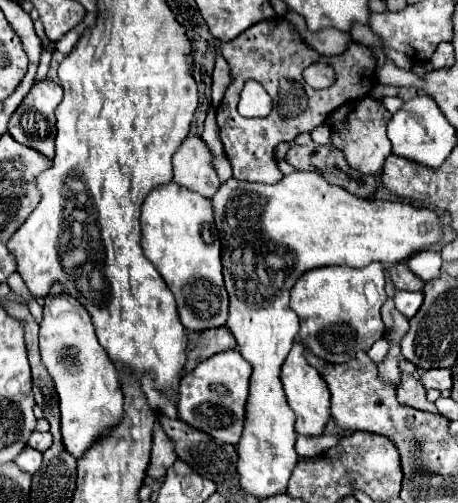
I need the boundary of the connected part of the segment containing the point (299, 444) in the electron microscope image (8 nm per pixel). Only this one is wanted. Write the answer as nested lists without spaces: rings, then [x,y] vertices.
[[[328,434],[319,437],[297,435],[295,449],[299,456],[318,456],[324,450],[335,446],[336,438],[340,438],[340,436],[338,434]]]

